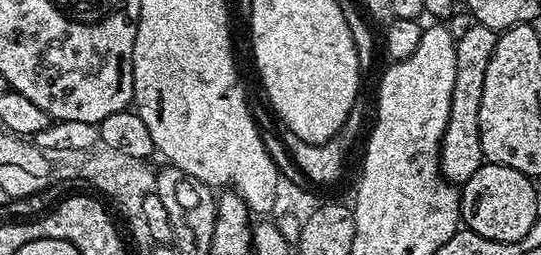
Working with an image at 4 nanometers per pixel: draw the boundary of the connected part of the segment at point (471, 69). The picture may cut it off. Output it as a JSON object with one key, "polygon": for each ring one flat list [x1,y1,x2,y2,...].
{"polygon":[[476,22,470,23,470,28,462,36,456,37,457,42,457,73,455,74,455,90,451,102,451,114,447,122,447,130,441,139,441,173,454,186,463,186,486,163,483,146,479,138,479,102,483,102,483,82,487,79,487,62,491,62,491,54,497,45,498,33,492,32,487,26]]}

